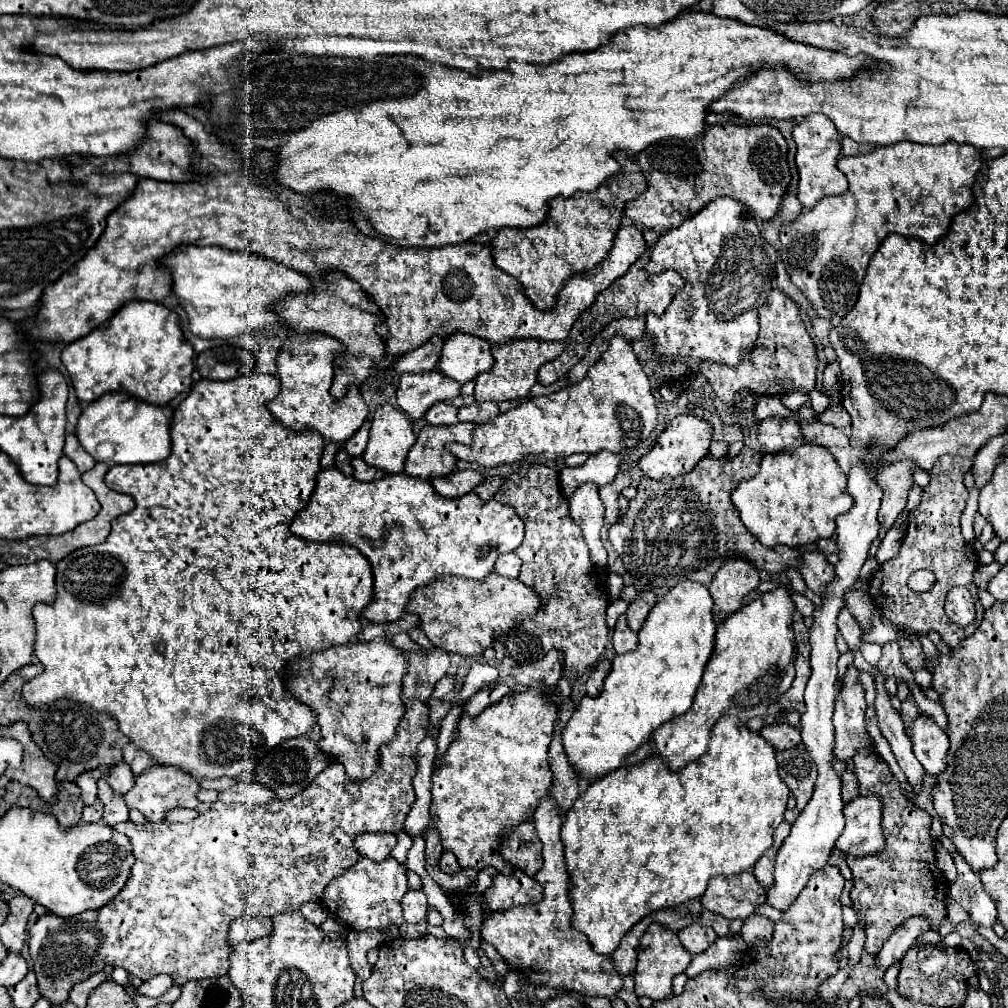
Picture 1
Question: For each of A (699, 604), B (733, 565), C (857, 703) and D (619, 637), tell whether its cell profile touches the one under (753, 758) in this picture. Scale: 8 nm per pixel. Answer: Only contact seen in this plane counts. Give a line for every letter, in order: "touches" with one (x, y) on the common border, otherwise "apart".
A: touches (604, 774)
B: apart
C: apart
D: apart

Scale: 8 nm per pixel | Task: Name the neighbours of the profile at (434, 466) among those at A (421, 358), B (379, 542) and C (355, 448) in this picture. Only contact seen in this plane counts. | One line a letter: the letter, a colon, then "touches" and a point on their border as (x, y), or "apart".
A: apart
B: touches (415, 476)
C: apart

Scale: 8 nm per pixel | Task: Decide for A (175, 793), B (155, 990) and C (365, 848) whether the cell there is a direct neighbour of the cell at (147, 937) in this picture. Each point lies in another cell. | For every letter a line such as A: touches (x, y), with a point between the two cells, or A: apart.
A: touches (157, 821)
B: touches (162, 973)
C: touches (369, 832)

